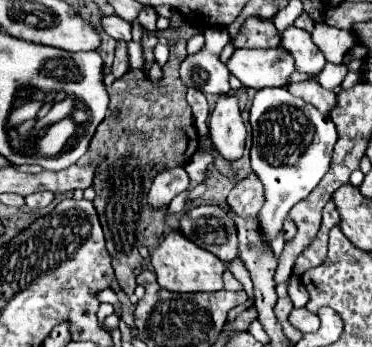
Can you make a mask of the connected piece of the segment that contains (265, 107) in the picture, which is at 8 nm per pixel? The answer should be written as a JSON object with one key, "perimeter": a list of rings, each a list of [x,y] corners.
{"perimeter":[[[287,88],[257,90],[249,108],[249,122],[253,128],[251,168],[265,188],[265,204],[257,216],[257,222],[263,242],[271,244],[281,232],[281,224],[289,210],[299,200],[309,196],[329,170],[337,130],[329,116],[317,112],[317,108],[305,100],[289,94]]]}

